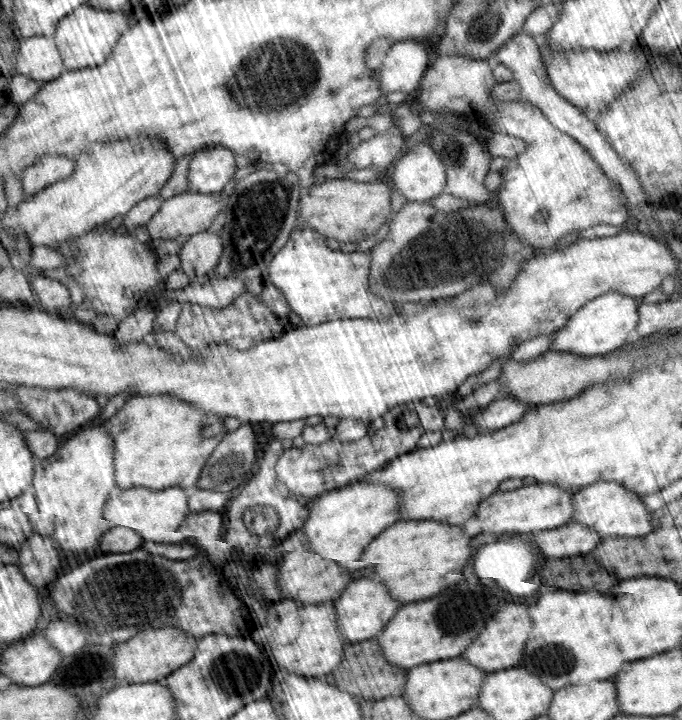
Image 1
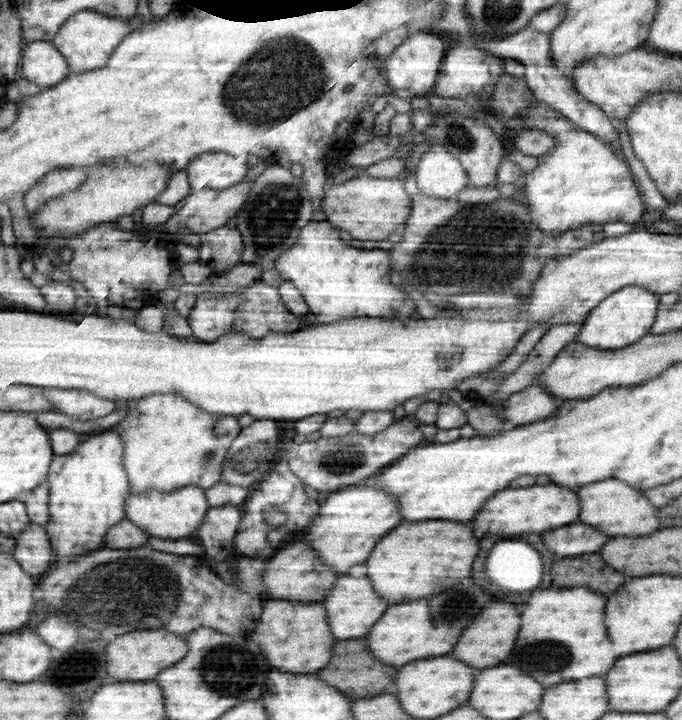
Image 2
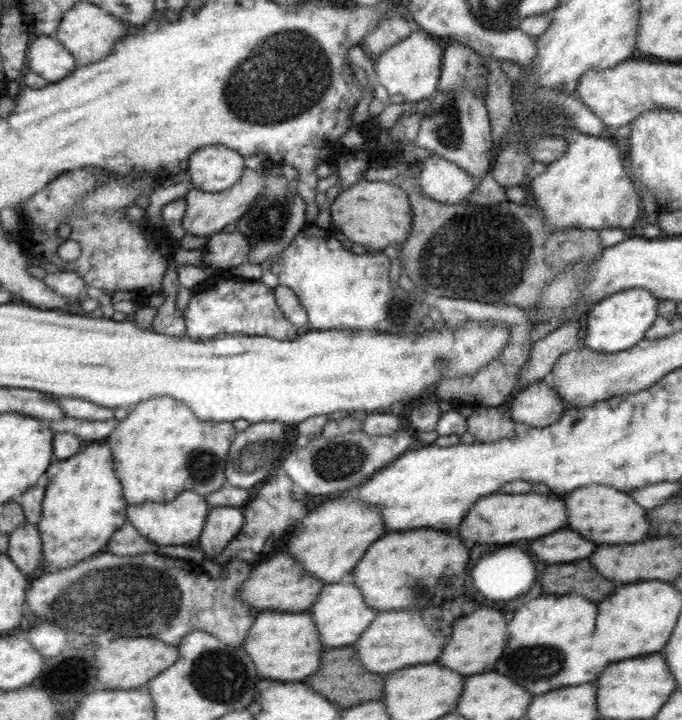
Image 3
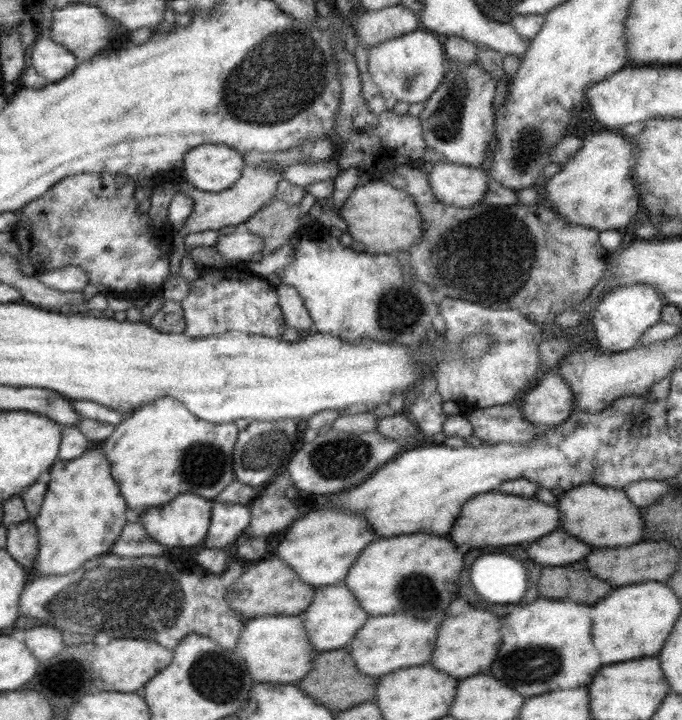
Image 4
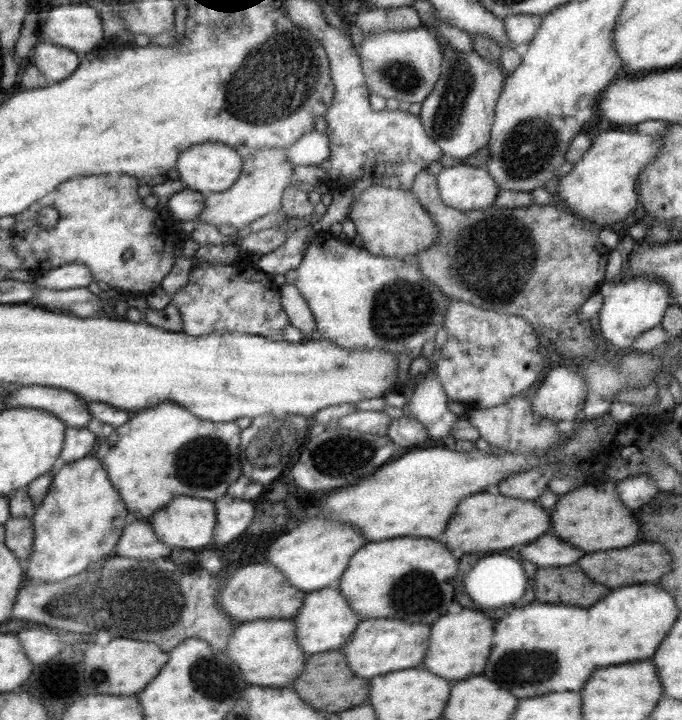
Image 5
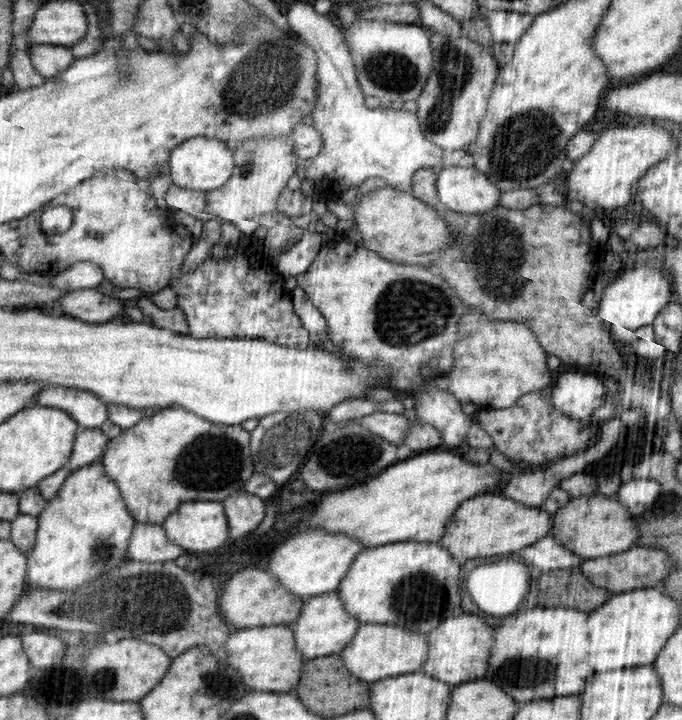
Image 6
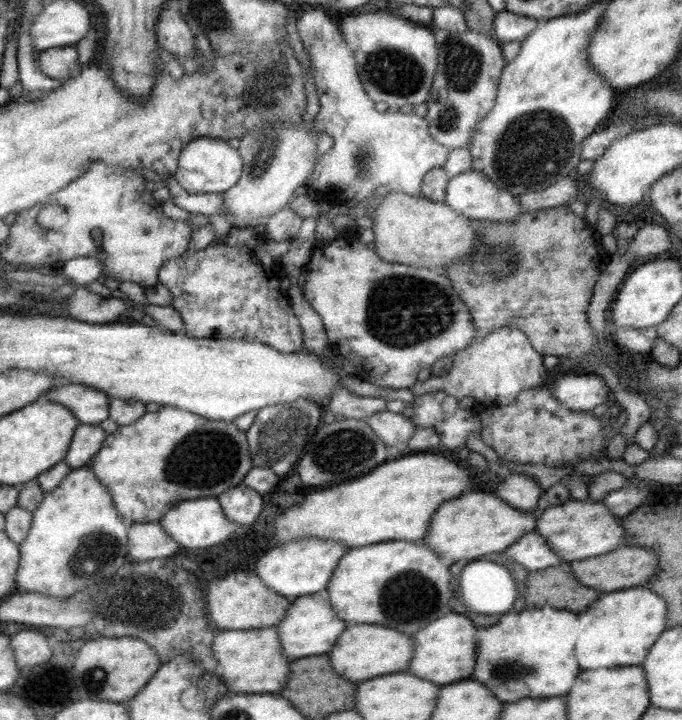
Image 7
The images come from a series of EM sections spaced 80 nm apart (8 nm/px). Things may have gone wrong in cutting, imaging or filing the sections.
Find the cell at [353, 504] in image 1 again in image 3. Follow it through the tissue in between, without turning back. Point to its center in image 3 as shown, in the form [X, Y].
[328, 544]

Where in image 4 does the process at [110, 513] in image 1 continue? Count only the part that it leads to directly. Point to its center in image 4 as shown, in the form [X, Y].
[184, 523]

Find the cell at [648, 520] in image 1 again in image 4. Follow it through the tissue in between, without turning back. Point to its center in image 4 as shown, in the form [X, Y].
[600, 516]

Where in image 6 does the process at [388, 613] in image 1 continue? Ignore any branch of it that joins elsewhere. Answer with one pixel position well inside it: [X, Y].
[324, 628]

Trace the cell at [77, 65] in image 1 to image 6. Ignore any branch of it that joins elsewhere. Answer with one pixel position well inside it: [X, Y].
[62, 24]

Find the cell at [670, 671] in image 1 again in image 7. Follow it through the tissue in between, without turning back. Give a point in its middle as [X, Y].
[604, 702]

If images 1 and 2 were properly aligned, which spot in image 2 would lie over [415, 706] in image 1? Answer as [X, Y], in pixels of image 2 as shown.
[412, 701]

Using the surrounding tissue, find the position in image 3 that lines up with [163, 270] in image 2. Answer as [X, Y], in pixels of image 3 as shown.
[158, 274]

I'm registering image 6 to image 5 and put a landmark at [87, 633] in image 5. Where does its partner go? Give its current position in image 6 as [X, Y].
[94, 635]

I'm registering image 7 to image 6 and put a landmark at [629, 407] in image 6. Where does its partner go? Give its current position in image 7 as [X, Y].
[622, 405]

